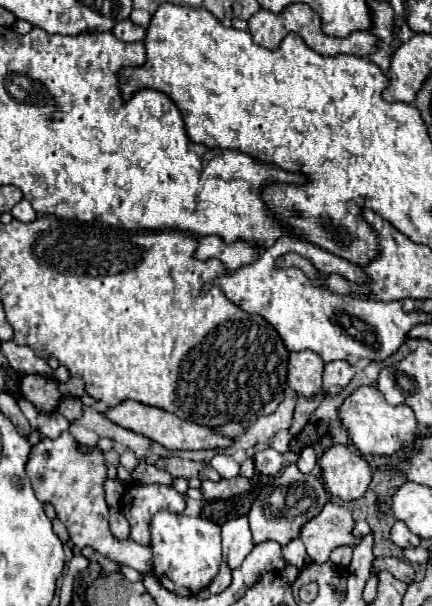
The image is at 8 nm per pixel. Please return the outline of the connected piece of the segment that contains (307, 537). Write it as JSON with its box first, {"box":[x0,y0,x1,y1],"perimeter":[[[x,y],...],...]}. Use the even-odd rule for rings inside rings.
{"box":[300,502,362,564],"perimeter":[[[328,502],[324,506],[324,510],[310,520],[310,524],[306,524],[306,528],[302,528],[302,536],[300,540],[304,542],[308,556],[318,562],[324,564],[330,558],[330,552],[338,546],[350,546],[356,548],[362,538],[356,536],[354,532],[354,518],[352,514],[334,502]]]}

